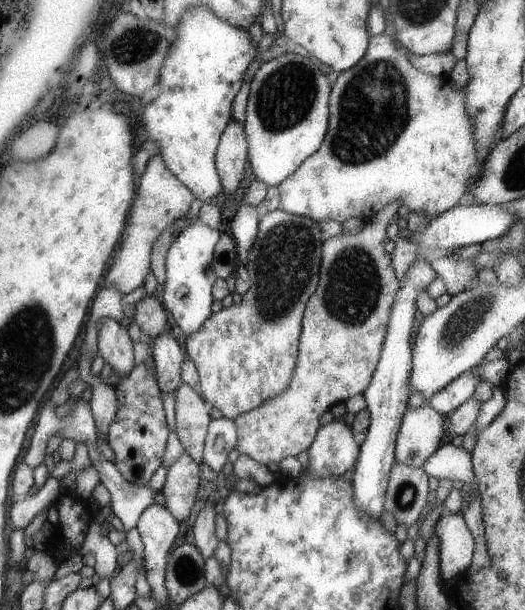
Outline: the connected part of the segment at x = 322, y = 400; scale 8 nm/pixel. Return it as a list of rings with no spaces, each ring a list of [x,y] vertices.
[[[400,202],[386,204],[372,216],[372,219],[364,222],[362,230],[355,235],[341,233],[322,242],[317,286],[303,311],[297,361],[291,378],[283,393],[232,420],[237,431],[234,448],[240,454],[265,466],[272,461],[279,463],[284,457],[297,456],[312,443],[320,425],[318,419],[324,411],[350,396],[361,394],[368,387],[379,360],[391,305],[399,288],[400,281],[394,275],[391,266],[391,254],[387,254],[383,246],[386,226]]]

